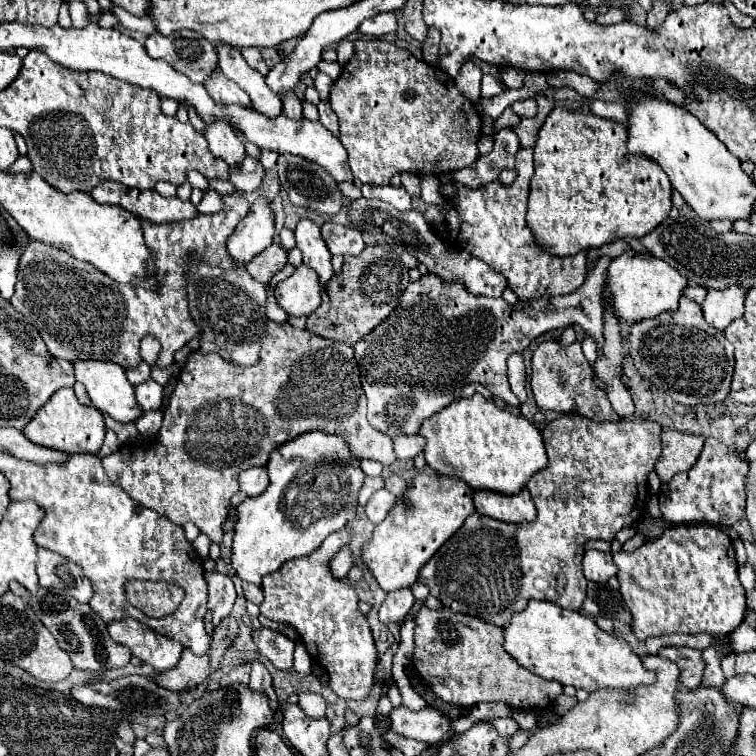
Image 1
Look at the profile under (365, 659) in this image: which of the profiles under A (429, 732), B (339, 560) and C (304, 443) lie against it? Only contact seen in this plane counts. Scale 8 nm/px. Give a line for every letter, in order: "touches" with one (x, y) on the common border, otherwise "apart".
A: apart
B: touches (330, 567)
C: touches (306, 555)

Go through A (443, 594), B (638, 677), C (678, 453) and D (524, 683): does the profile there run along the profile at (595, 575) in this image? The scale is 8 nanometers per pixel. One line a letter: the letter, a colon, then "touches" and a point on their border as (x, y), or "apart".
A: touches (581, 566)
B: apart
C: apart
D: apart

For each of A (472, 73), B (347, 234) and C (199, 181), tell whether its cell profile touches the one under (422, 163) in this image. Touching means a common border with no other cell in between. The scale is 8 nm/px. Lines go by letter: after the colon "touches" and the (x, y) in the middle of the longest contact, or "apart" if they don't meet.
A: touches (461, 94)
B: apart
C: apart

